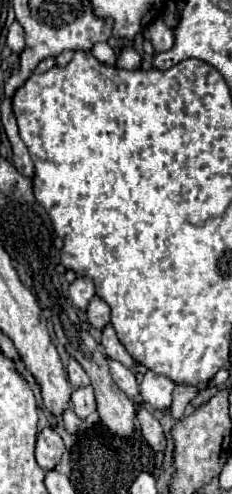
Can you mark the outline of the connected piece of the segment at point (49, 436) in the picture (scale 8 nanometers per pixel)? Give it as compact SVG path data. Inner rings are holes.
M52 428L42 430L38 434L38 440L36 440L36 462L38 462L38 466L42 470L50 472L58 466L62 454L64 454L62 438Z

